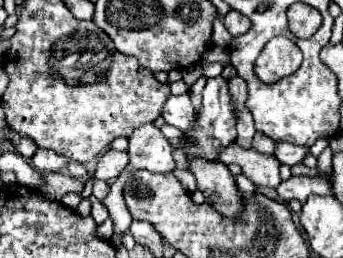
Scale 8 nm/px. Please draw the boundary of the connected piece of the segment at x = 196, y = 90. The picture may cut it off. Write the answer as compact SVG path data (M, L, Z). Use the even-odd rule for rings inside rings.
M201 77L201 79L197 80L197 83L191 87L191 91L189 91L189 95L191 95L191 101L193 101L193 107L197 111L201 109L201 104L202 104L202 92L203 88L205 87L205 77Z

